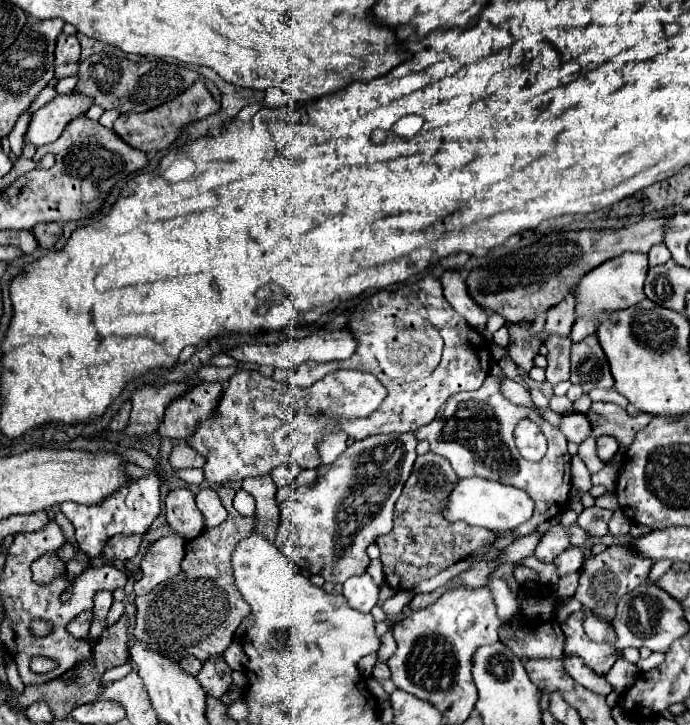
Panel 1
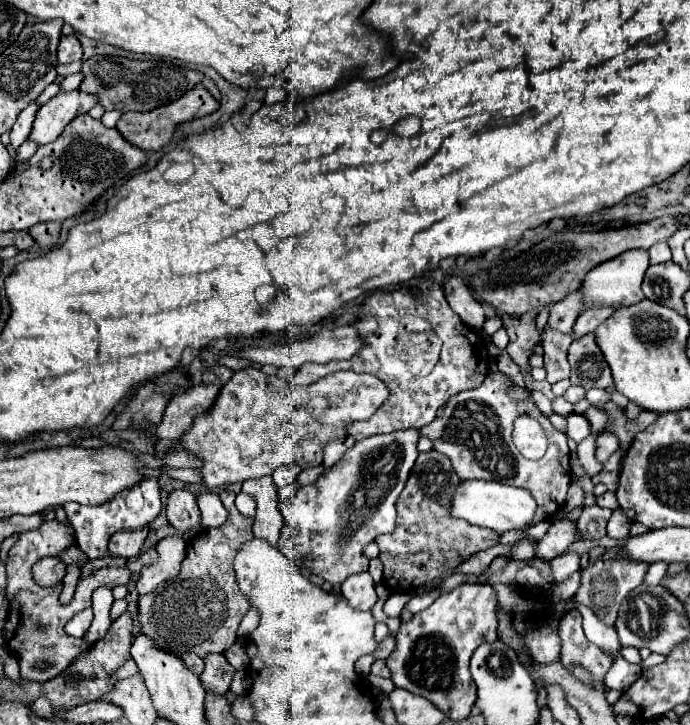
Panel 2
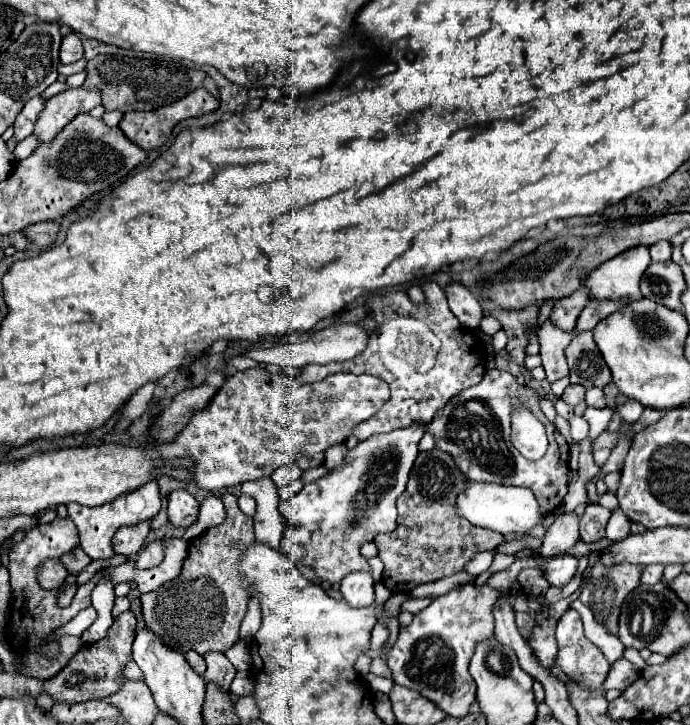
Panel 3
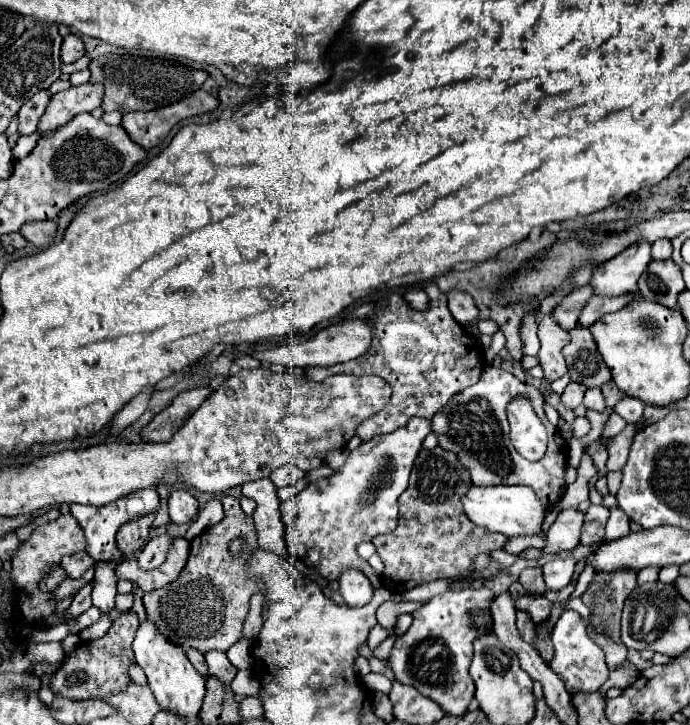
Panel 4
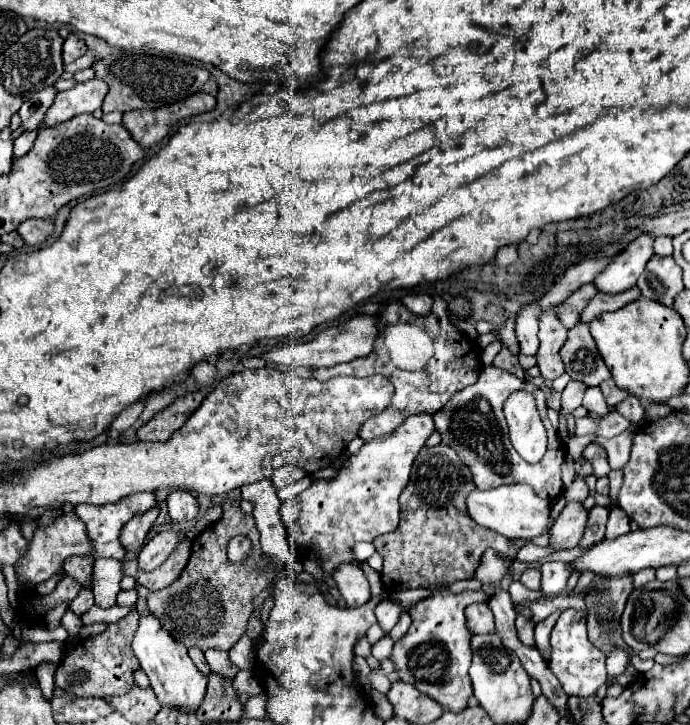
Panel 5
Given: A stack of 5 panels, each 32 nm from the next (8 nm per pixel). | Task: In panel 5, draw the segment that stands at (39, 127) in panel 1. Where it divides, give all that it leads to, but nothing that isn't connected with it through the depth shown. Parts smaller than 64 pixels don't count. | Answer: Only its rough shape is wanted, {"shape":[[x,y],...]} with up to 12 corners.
{"shape":[[100,78],[60,92],[44,116],[52,126],[94,112],[108,94]]}

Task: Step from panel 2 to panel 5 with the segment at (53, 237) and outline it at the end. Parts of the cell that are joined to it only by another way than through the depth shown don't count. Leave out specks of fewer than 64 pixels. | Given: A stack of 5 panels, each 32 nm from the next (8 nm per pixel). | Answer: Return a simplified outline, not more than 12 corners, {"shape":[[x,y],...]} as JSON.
{"shape":[[24,220],[16,232],[28,246],[50,236],[52,220]]}

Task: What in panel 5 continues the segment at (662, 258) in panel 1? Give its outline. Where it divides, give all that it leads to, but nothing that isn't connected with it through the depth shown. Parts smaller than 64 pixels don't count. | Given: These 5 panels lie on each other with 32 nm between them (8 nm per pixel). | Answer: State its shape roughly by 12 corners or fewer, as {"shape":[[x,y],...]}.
{"shape":[[660,236],[654,242],[654,254],[670,256],[672,238]]}

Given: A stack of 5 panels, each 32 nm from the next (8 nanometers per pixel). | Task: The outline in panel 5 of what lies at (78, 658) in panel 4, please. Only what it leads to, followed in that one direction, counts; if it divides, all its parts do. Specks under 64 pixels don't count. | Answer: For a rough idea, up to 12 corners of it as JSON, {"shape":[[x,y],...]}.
{"shape":[[138,612],[64,642],[56,686],[84,698],[128,694]]}

